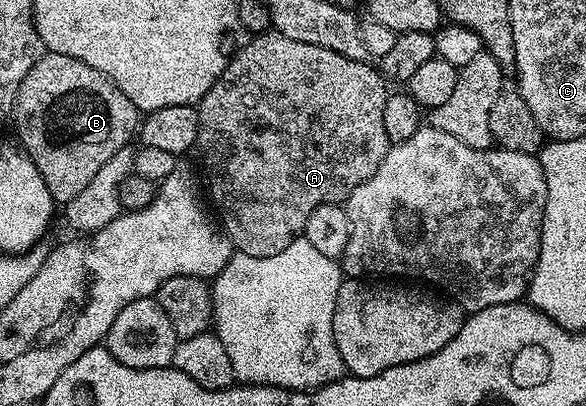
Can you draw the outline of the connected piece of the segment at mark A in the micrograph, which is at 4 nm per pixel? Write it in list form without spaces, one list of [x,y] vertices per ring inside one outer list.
[[[277,30],[259,32],[245,44],[246,41],[231,55],[228,66],[222,71],[220,78],[216,78],[216,82],[210,87],[208,94],[204,94],[204,98],[198,101],[196,105],[198,110],[198,143],[196,148],[197,151],[202,151],[202,164],[206,167],[206,180],[210,183],[210,196],[214,199],[215,206],[218,207],[216,216],[220,221],[222,231],[230,239],[231,245],[238,252],[243,252],[249,256],[268,258],[272,254],[280,254],[292,241],[299,239],[303,235],[306,223],[308,222],[308,214],[312,214],[312,210],[316,210],[316,206],[320,206],[321,204],[342,204],[343,202],[349,201],[352,190],[356,190],[356,186],[360,186],[360,182],[368,182],[368,178],[372,178],[372,174],[376,174],[380,162],[384,162],[386,152],[392,146],[388,134],[384,134],[384,102],[388,95],[388,84],[381,71],[375,65],[374,68],[370,65],[373,63],[367,62],[366,60],[344,58],[344,54],[336,54],[336,50],[328,50],[324,46],[312,46],[308,42],[296,42],[296,38],[288,38],[283,32]]]

